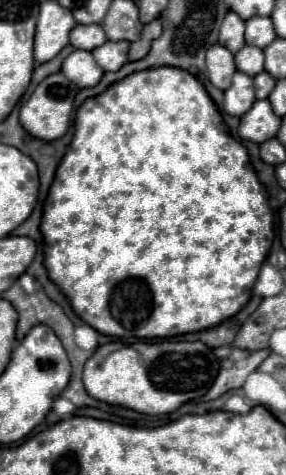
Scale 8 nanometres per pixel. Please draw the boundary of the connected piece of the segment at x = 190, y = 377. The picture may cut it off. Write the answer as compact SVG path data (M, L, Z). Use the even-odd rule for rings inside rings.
M161 340L135 344L109 342L99 346L85 362L83 384L87 394L97 400L125 406L141 414L169 414L181 404L205 396L217 372L217 358L213 356L211 348L199 340Z

